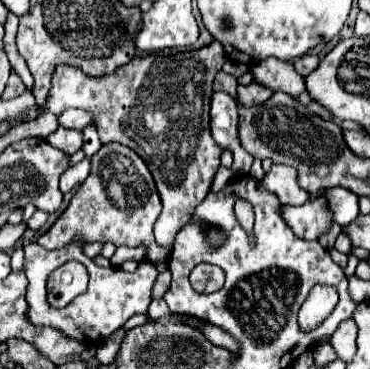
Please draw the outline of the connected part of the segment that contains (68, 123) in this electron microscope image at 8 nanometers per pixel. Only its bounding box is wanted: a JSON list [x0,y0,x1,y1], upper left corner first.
[59,109,95,131]

